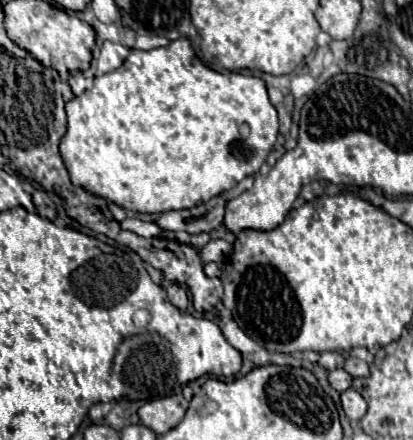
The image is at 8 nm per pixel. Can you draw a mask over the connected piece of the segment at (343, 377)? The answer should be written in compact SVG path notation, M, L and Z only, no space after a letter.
M332 369L332 371L328 371L328 381L338 391L346 391L352 385L352 377L344 369Z

